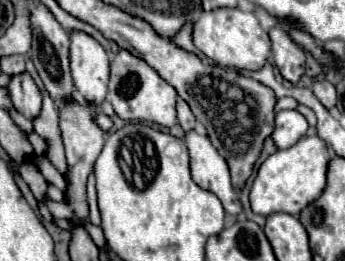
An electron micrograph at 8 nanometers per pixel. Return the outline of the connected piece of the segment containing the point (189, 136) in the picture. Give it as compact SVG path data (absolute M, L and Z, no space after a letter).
M196 130L186 132L186 146L190 152L190 170L192 180L200 184L204 190L214 192L222 204L224 210L232 216L242 212L242 204L238 200L238 194L234 192L230 184L230 172L226 160L218 154L218 150L212 146L210 138L206 134L200 134Z

